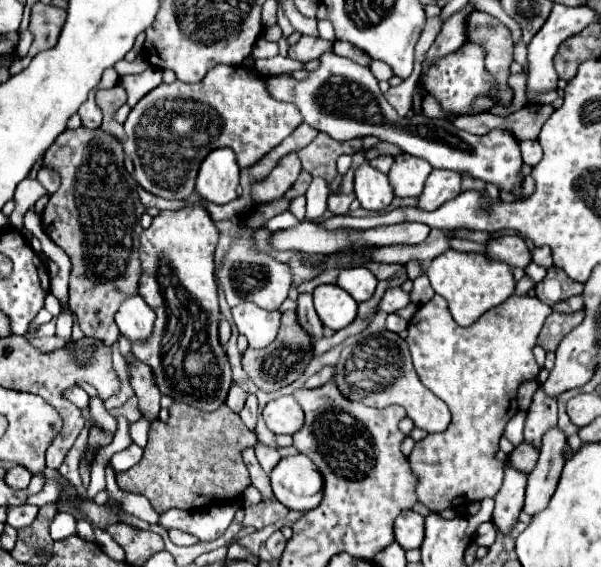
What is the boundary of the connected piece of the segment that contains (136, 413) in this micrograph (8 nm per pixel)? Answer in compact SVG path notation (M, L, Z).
M132 397L132 399L128 399L126 401L126 405L124 407L120 407L120 409L114 409L114 411L110 411L112 415L116 415L116 413L122 413L130 423L134 423L134 421L138 421L140 417L142 417L142 411L138 409L138 397Z

